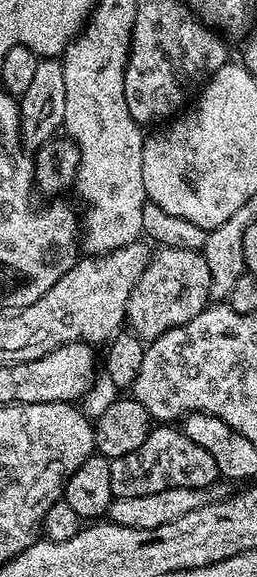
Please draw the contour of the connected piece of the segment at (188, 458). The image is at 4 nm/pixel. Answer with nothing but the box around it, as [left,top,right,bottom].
[109,424,219,498]

